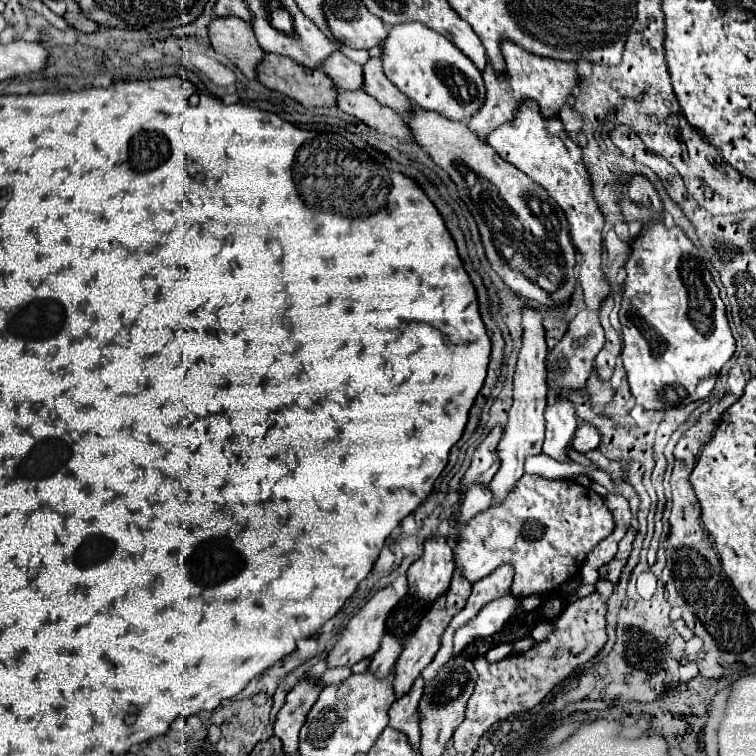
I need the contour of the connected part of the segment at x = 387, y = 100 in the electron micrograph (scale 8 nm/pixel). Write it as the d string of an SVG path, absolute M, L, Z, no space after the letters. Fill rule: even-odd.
M370 57L364 63L362 73L364 73L364 91L368 95L378 99L382 105L394 109L396 113L402 113L408 117L412 105L408 97L402 97L402 93L398 93L394 83L386 79L386 75L382 73L382 61L378 57Z

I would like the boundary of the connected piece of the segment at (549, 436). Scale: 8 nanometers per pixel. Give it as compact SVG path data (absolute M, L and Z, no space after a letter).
M552 397L546 411L546 441L544 441L544 453L554 457L556 461L572 461L568 455L568 445L574 437L574 431L578 427L574 405L568 399Z

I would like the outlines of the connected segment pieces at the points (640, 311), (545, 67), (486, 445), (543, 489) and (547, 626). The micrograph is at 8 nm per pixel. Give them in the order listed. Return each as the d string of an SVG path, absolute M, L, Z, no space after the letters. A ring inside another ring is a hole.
M662 221L648 223L630 243L632 255L626 261L626 281L620 305L622 323L622 361L628 373L630 391L644 409L666 409L674 405L688 405L706 399L718 379L720 369L730 361L736 349L736 339L726 319L720 289L716 287L710 269L704 263L702 251L678 227L666 227Z
M502 41L500 49L506 61L506 71L496 73L490 61L486 63L486 69L482 71L486 83L486 101L482 109L478 109L478 113L474 113L474 117L470 117L470 121L466 123L480 139L486 139L486 135L492 129L510 121L524 99L534 99L546 117L554 117L560 111L560 107L566 103L566 95L574 91L580 79L576 73L576 63L572 61L554 61L548 57L538 57L512 41Z
M496 425L490 435L478 445L474 457L472 457L472 465L468 467L468 471L462 477L462 485L488 485L492 481L492 477L496 475L500 461L498 461L498 453L496 453L496 445L502 437L502 427Z
M524 475L518 481L516 489L510 493L510 497L500 507L490 507L478 513L466 527L462 527L462 533L452 545L454 563L460 575L468 579L470 583L486 577L486 573L492 573L502 563L514 565L516 575L512 583L512 593L518 599L524 599L534 593L552 591L558 585L566 583L570 577L576 577L580 573L580 567L586 555L602 539L606 539L612 533L612 529L614 529L612 513L608 511L604 499L592 489L586 489L572 479L554 481L554 479L544 479L538 475Z
M547 621L535 626L531 632L531 636L534 638L534 640L536 640L537 642L543 641L554 628L554 625L551 623L552 621L549 621L549 623Z

